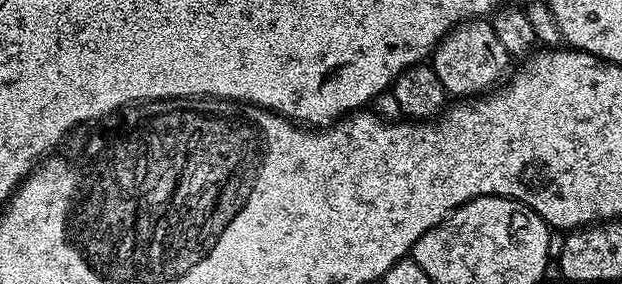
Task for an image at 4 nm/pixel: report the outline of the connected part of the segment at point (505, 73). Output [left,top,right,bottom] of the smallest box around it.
[431,18,511,97]

